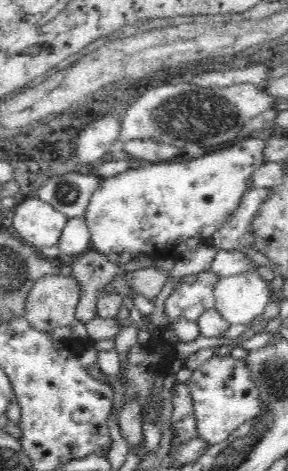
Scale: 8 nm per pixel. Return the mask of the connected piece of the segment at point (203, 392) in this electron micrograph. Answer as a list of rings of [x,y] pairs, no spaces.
[[[213,356],[203,366],[193,371],[186,381],[194,403],[198,437],[209,442],[209,447],[222,442],[239,425],[252,421],[259,415],[262,401],[259,399],[252,375],[245,361],[229,356]]]

